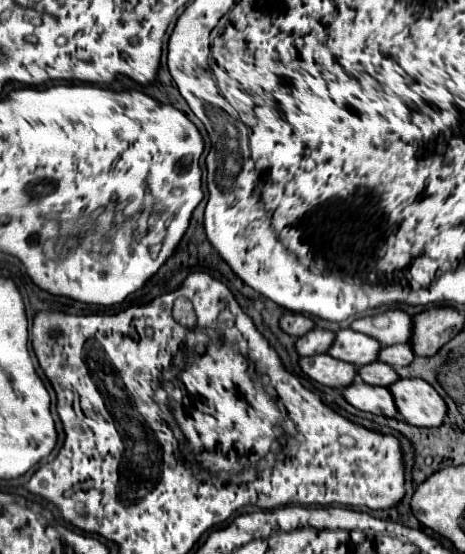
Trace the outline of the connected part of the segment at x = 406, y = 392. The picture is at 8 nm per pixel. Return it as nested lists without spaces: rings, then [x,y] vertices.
[[[399,379],[389,391],[407,423],[417,427],[439,427],[443,423],[447,405],[425,379]]]

